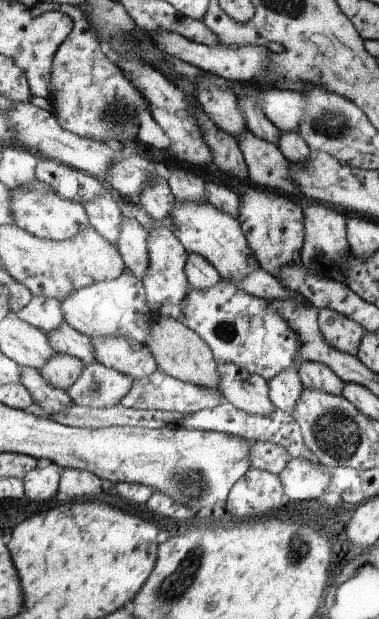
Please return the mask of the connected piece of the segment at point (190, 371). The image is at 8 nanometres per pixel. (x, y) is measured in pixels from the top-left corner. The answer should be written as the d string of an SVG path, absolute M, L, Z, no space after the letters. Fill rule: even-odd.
M156 316L147 344L164 373L185 382L192 382L211 390L219 390L220 365L216 361L215 353L208 342L204 341L199 333L190 329L185 322L172 317Z

